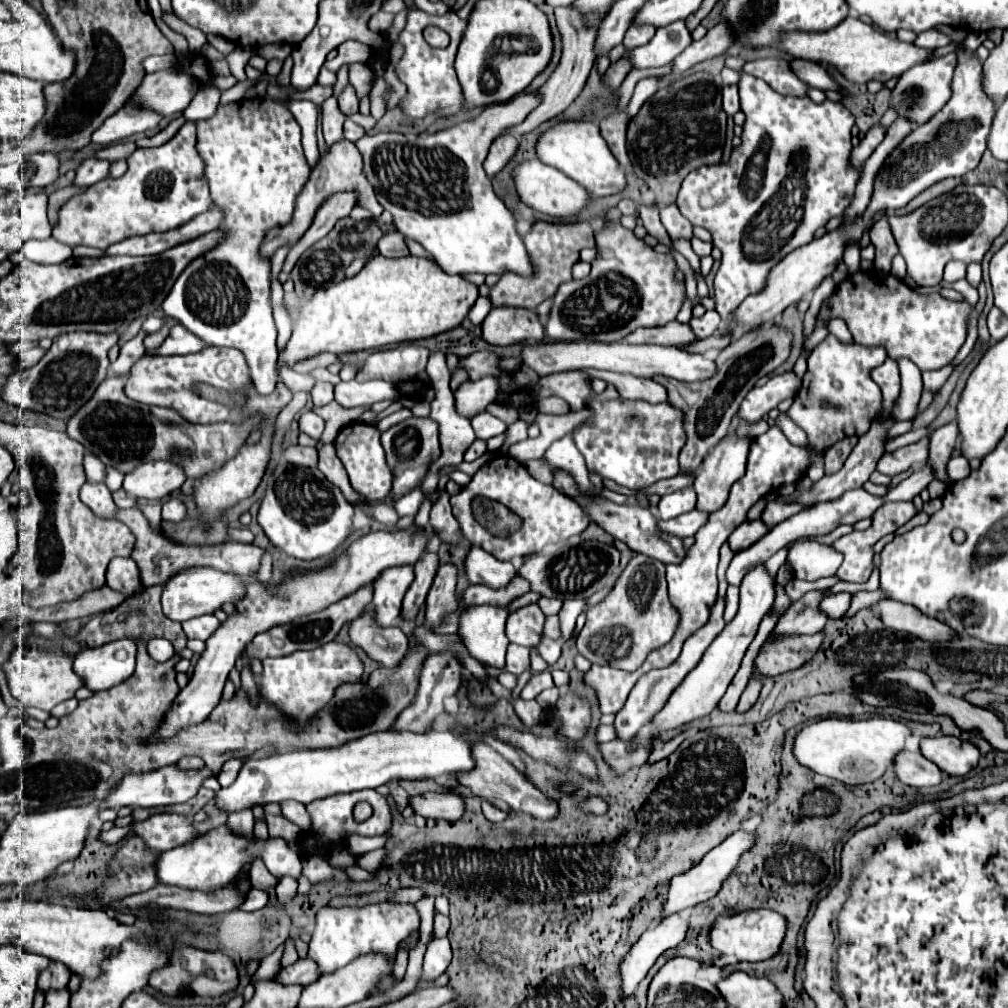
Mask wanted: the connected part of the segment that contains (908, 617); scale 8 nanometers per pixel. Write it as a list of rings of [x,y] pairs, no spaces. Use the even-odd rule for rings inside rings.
[[[884,599],[878,605],[874,605],[872,611],[888,627],[892,627],[896,631],[912,633],[912,635],[922,637],[926,641],[948,641],[948,639],[956,637],[956,633],[948,625],[924,615],[914,605],[906,605],[906,603],[894,601],[894,599]]]

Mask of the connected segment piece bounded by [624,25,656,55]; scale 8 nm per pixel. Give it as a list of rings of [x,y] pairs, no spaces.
[[[638,25],[630,27],[628,33],[626,33],[626,37],[624,37],[626,55],[628,55],[632,49],[636,49],[636,47],[646,45],[646,43],[654,37],[654,31],[656,31],[656,29],[652,29],[652,27],[638,27]]]

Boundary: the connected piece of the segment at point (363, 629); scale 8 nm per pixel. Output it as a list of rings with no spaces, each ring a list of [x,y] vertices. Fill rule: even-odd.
[[[368,605],[360,617],[350,623],[350,641],[382,667],[394,667],[408,651],[408,637],[400,627],[380,627],[376,623],[374,605]]]

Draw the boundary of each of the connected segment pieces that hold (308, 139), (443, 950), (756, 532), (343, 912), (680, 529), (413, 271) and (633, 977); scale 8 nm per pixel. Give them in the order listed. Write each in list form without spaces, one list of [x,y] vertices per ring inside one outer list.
[[[292,99],[288,101],[288,109],[302,127],[302,147],[304,155],[308,159],[308,165],[312,167],[314,161],[318,159],[318,147],[316,147],[316,119],[318,119],[318,109],[312,101],[302,101],[302,99]]]
[[[446,937],[433,940],[424,955],[422,979],[440,977],[446,971],[446,967],[450,965],[450,959],[452,959],[452,949],[449,939]]]
[[[756,519],[756,521],[744,521],[730,537],[728,537],[728,543],[730,543],[730,549],[734,553],[750,547],[752,543],[756,543],[762,535],[768,533],[768,525],[762,521],[762,519]]]
[[[374,903],[374,905],[364,905],[364,907],[322,907],[316,913],[316,929],[310,941],[310,951],[308,957],[312,957],[320,969],[322,975],[336,971],[338,967],[344,967],[346,963],[350,963],[352,959],[356,959],[358,955],[364,953],[372,953],[372,951],[380,951],[380,953],[394,953],[398,943],[408,937],[412,931],[416,931],[420,927],[420,915],[416,911],[416,907],[412,903]]]
[[[688,511],[686,515],[678,515],[670,521],[658,521],[658,529],[662,533],[668,533],[668,535],[676,535],[676,537],[692,537],[700,527],[702,523],[706,523],[708,519],[708,513],[704,511]]]
[[[372,257],[358,275],[318,293],[300,307],[280,363],[292,367],[304,355],[380,349],[402,341],[434,337],[458,327],[478,299],[478,287],[462,275],[446,275],[432,259]]]
[[[670,915],[670,917],[662,919],[656,927],[648,929],[626,951],[626,955],[622,957],[622,961],[618,965],[618,973],[620,973],[620,979],[622,979],[622,983],[620,983],[622,999],[632,997],[638,983],[646,977],[648,969],[656,963],[656,959],[666,949],[680,945],[686,929],[688,929],[688,925],[686,925],[684,919],[680,919],[678,915]]]

